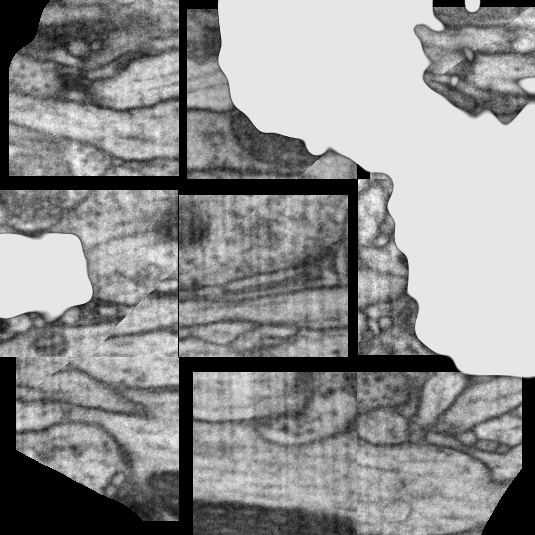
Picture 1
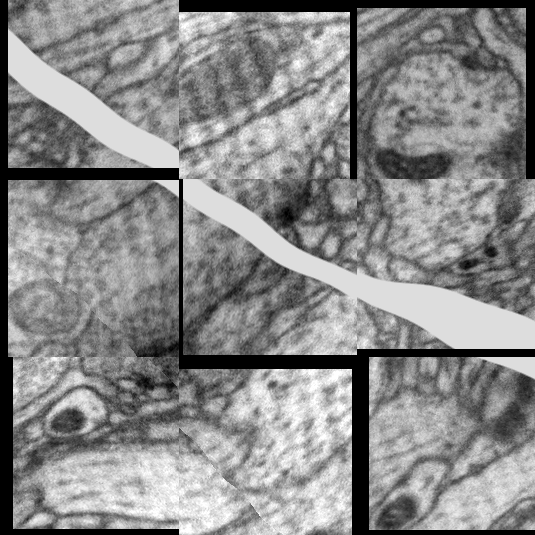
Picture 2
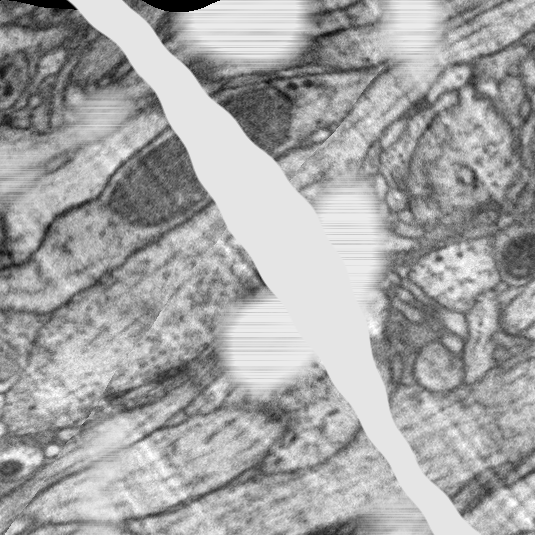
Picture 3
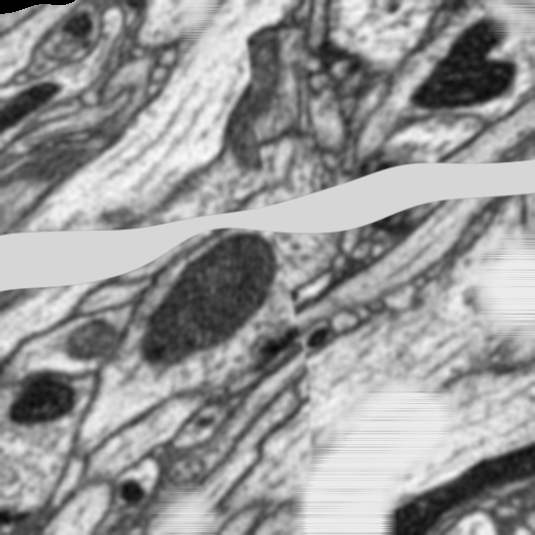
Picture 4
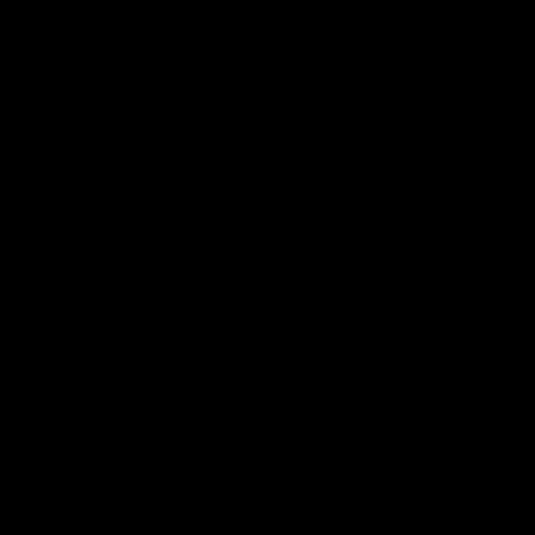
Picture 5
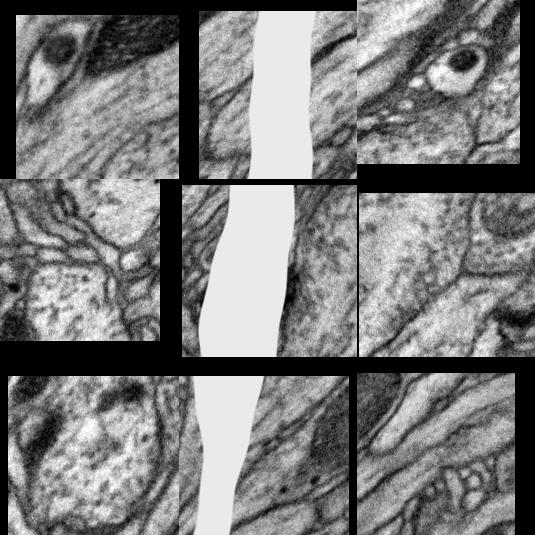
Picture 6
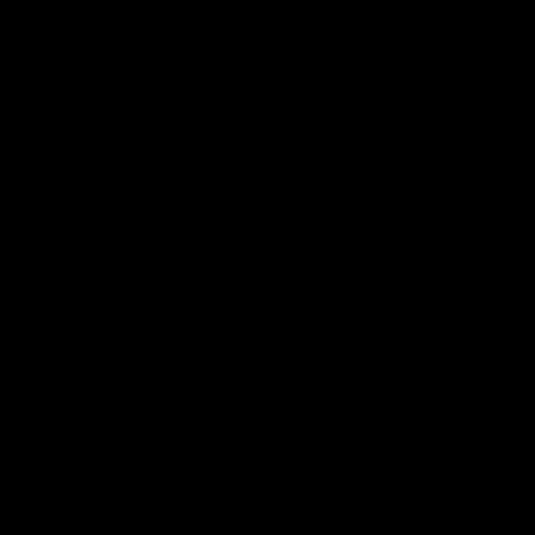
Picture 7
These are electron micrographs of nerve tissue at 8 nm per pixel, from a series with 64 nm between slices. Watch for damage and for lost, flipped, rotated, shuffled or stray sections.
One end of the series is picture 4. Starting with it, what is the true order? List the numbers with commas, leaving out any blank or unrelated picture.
4, 1, 3, 6, 2

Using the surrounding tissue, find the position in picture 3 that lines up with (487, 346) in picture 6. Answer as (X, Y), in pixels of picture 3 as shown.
(28, 224)

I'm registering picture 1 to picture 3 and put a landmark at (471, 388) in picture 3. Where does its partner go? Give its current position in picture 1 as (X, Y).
(396, 457)

